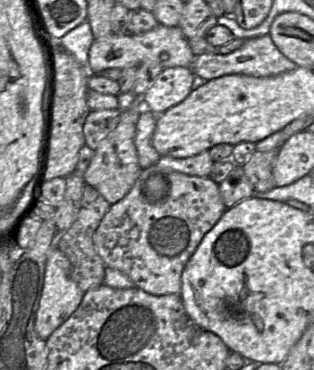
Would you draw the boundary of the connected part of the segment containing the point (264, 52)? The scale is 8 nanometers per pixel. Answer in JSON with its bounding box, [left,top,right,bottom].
[192,34,297,81]

